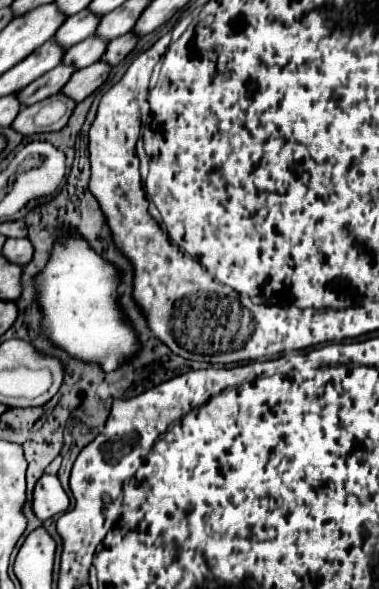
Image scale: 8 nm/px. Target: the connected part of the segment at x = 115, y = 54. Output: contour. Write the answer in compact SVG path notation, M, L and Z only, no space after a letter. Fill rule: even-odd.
M125 34L125 36L119 36L119 38L111 40L107 44L107 50L105 50L101 62L107 62L109 66L117 66L133 50L135 42L137 42L137 38L133 34Z

